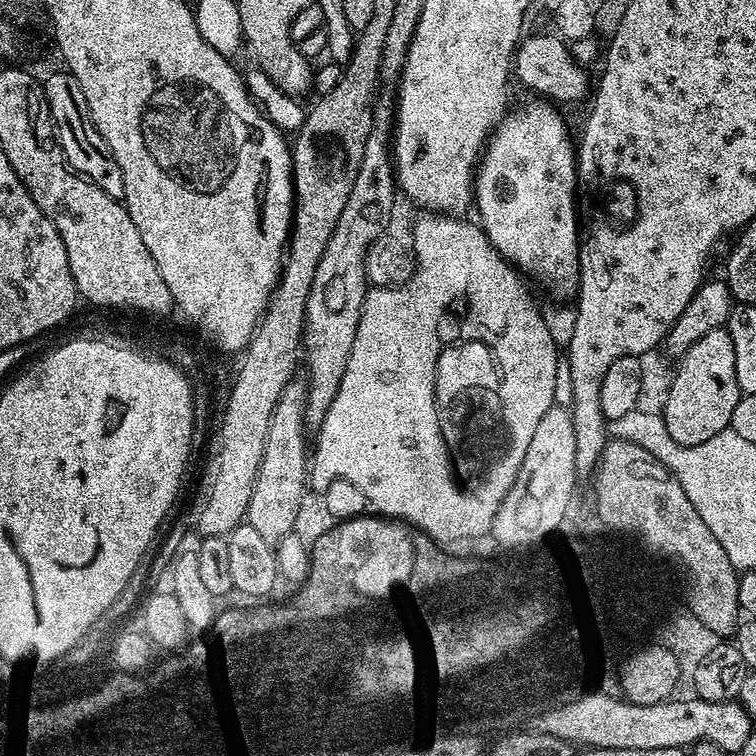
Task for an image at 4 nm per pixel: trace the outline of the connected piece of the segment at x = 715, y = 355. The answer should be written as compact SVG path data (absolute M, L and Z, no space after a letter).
M727 327L703 334L675 366L676 373L672 376L672 385L662 407L664 429L674 442L687 448L698 446L730 427L734 406L738 406L742 395L738 374L734 370L734 342L730 342Z

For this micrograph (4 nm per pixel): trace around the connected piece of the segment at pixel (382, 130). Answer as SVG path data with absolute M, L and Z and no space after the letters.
M377 103L374 108L372 129L366 138L366 150L362 154L362 166L358 166L358 178L354 182L354 190L350 190L350 198L346 198L346 207L342 209L342 218L338 218L338 226L334 226L334 234L330 234L330 242L326 242L326 254L322 254L322 262L318 262L318 271L314 274L314 286L310 286L310 298L306 302L306 318L304 319L304 343L306 364L308 360L308 376L306 383L308 397L304 407L304 422L309 429L319 429L326 418L326 410L330 410L330 402L334 402L334 394L338 394L338 386L342 376L346 374L346 364L350 362L350 350L354 350L354 338L358 334L358 322L362 318L364 300L368 297L370 283L367 276L367 252L371 244L389 231L388 223L392 220L392 207L398 197L396 169L390 151L390 137L394 132L394 112L391 107Z

